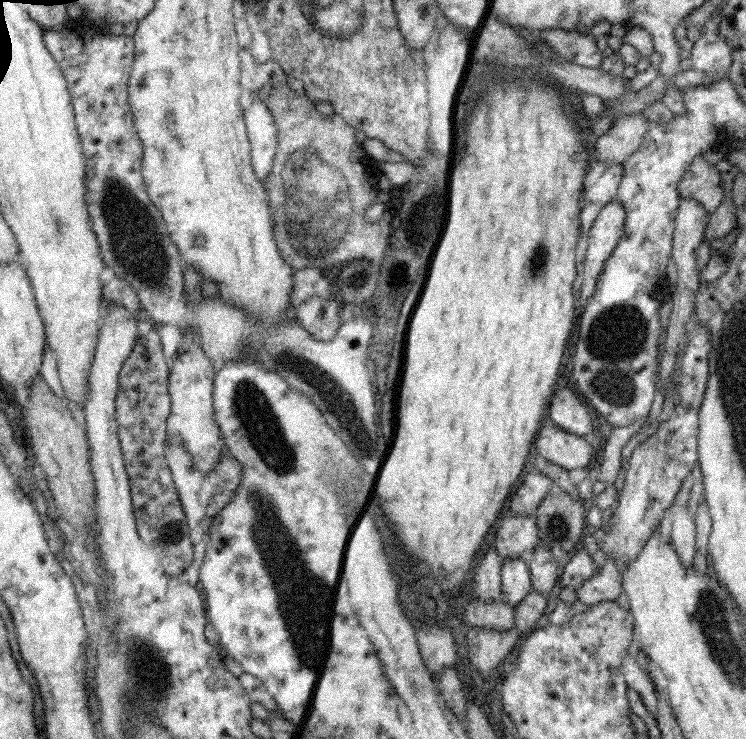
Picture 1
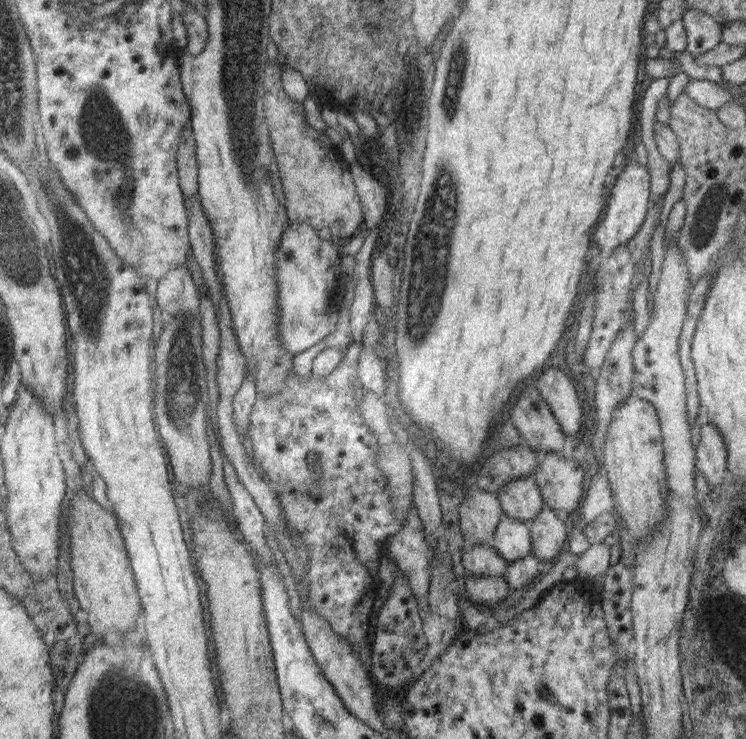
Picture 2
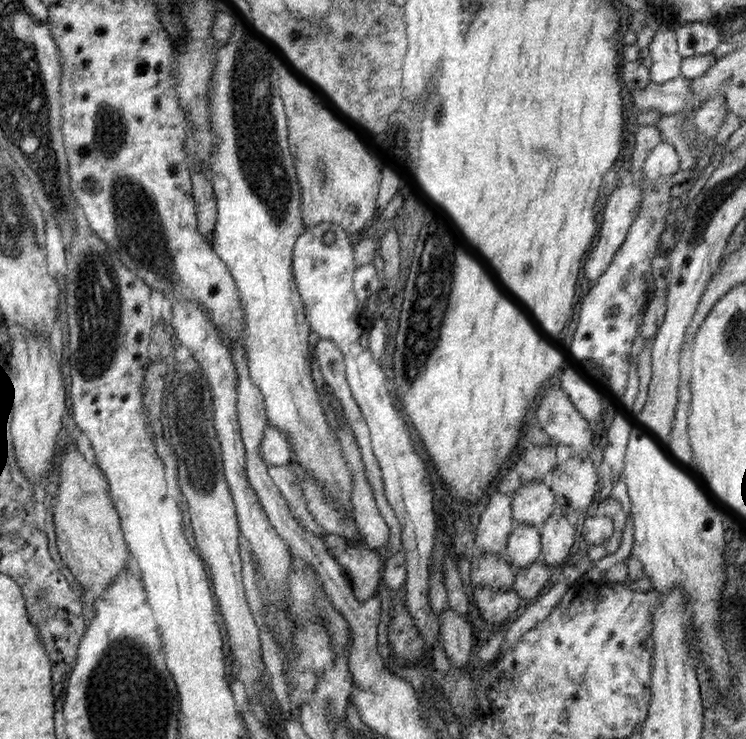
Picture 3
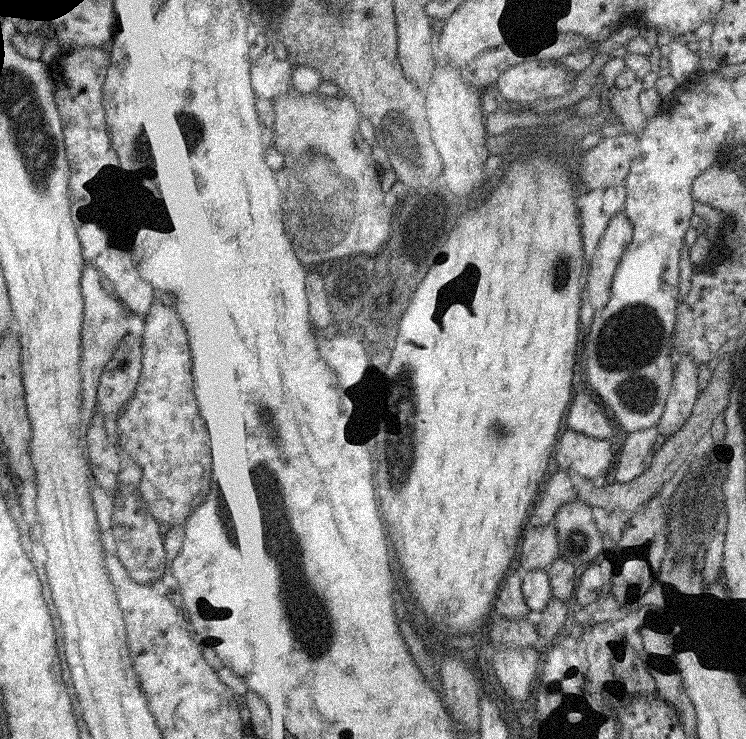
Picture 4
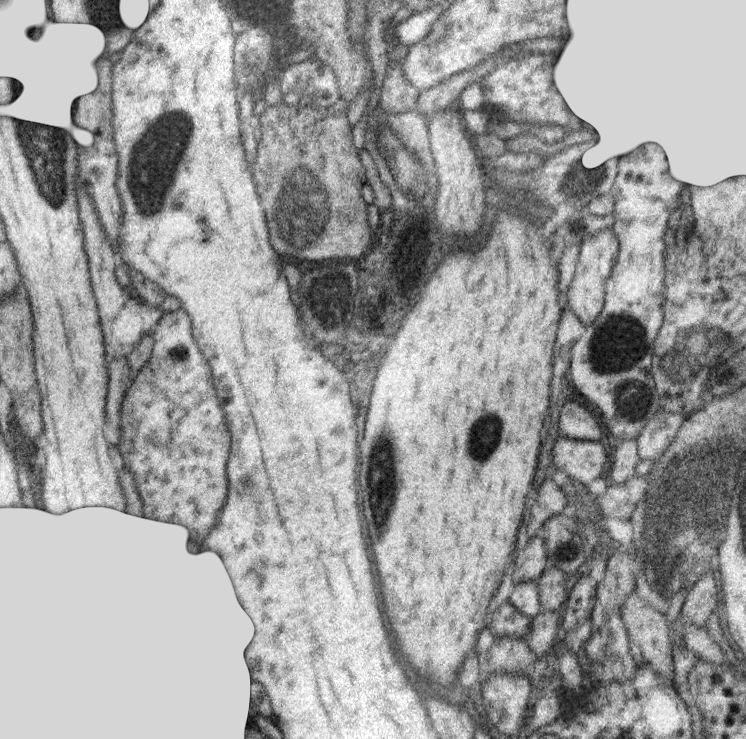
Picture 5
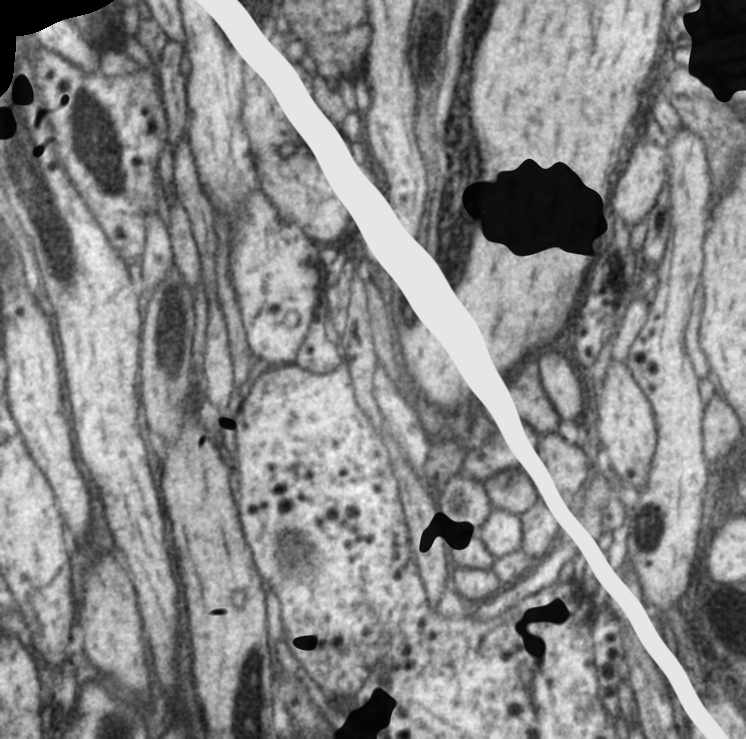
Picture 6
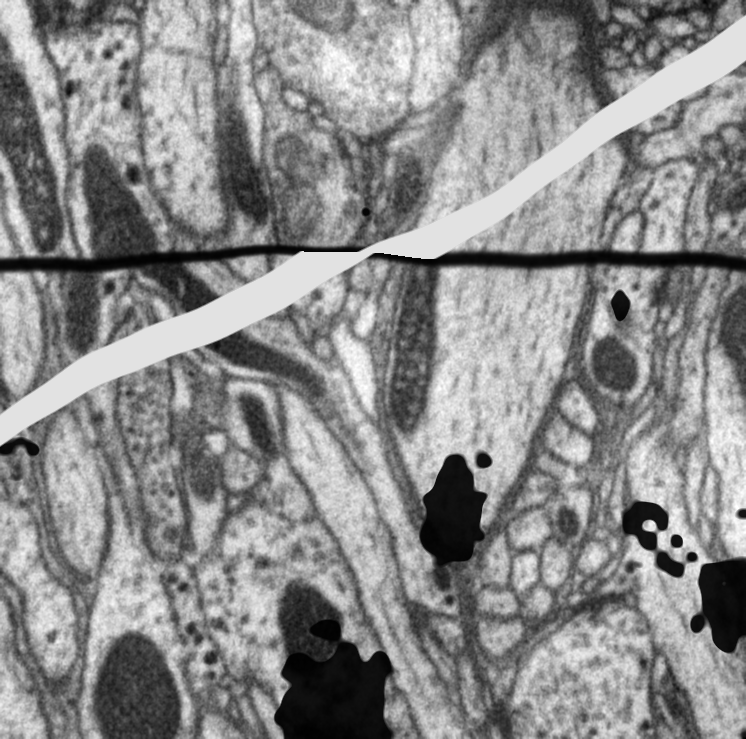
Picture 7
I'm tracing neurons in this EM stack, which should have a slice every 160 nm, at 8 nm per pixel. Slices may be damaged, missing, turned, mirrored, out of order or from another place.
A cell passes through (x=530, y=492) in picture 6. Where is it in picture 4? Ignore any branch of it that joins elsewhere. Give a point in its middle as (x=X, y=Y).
(x=540, y=548)

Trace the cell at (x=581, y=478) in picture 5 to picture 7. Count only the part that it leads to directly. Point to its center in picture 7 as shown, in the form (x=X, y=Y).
(x=569, y=445)

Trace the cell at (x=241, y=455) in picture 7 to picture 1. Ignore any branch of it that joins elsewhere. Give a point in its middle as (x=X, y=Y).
(x=218, y=488)

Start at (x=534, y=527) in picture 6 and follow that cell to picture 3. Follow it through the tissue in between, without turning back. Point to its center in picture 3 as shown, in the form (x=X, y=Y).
(x=558, y=535)

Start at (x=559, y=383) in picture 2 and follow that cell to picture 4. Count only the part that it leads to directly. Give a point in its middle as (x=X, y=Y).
(x=585, y=416)

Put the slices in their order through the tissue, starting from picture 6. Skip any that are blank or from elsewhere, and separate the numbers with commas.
6, 2, 3, 7, 1, 4, 5

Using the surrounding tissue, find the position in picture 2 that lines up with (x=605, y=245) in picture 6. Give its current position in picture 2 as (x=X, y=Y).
(x=591, y=255)

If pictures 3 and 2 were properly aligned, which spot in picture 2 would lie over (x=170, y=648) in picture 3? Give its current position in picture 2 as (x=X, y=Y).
(x=167, y=651)

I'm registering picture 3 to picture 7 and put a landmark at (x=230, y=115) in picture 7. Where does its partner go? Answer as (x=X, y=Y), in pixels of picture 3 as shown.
(x=250, y=112)

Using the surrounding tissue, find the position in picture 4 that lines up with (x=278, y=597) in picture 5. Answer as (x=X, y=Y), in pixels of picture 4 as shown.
(x=284, y=596)

